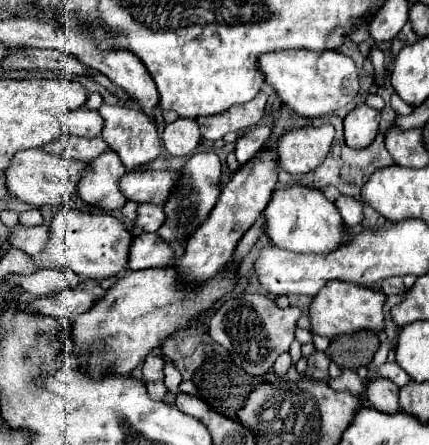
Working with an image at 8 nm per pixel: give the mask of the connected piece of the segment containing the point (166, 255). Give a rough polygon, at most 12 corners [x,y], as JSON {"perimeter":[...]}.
{"perimeter":[[157,233],[135,237],[129,269],[165,267],[173,259]]}

